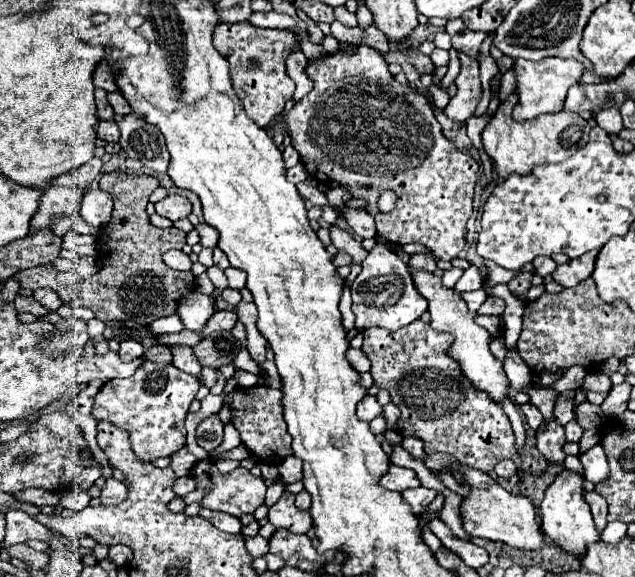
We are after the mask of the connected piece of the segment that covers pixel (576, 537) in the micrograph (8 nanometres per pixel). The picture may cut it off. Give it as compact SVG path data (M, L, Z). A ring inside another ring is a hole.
M564 468L556 480L550 484L550 488L544 494L544 500L540 504L540 520L544 534L562 550L582 556L586 546L594 540L598 540L598 532L594 528L594 520L590 514L590 506L584 500L584 492L593 491L595 484L584 480L582 474ZM585 482L585 483L584 483ZM585 487L585 490L584 490Z

